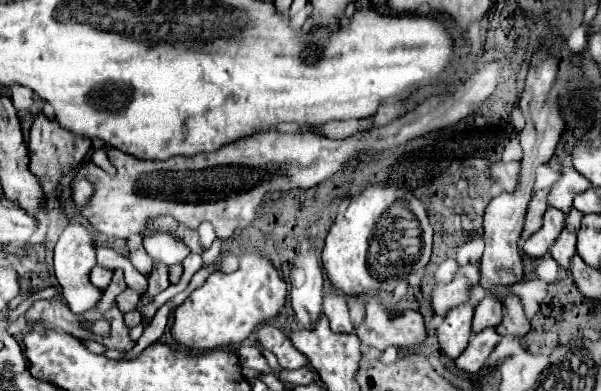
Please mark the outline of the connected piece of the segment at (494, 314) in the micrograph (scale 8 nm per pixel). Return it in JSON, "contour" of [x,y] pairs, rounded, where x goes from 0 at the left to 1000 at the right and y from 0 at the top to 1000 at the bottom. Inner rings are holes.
{"contour":[[[809,752],[809,762],[789,793],[785,844],[795,854],[805,839],[815,839],[815,834],[825,839],[832,824],[835,824],[835,777],[822,757]]]}

